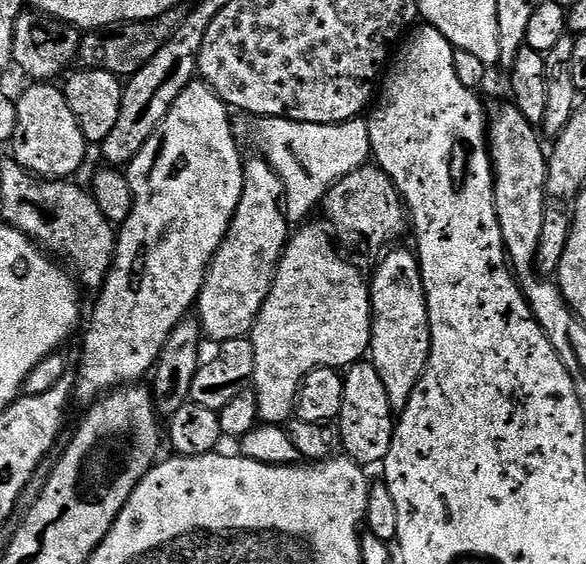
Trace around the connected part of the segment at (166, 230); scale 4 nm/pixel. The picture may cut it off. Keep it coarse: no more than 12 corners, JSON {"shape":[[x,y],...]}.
{"shape":[[191,82],[128,166],[132,210],[77,399],[149,377],[240,194],[225,102]]}

